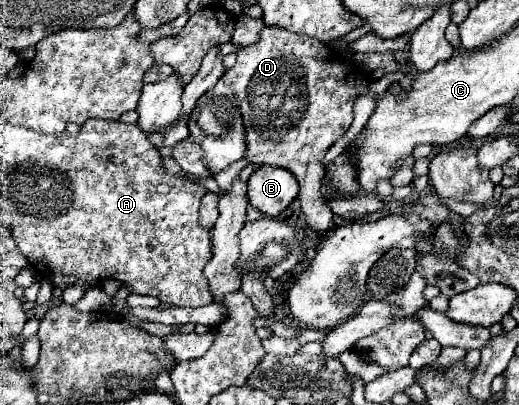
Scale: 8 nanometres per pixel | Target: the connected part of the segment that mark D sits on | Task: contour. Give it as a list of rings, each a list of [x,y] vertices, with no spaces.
[[[267,26],[261,30],[259,40],[251,46],[237,50],[237,64],[227,70],[225,82],[233,86],[235,96],[239,100],[241,118],[247,128],[247,156],[255,164],[281,166],[297,176],[299,182],[299,204],[307,218],[307,224],[319,234],[325,236],[333,228],[333,212],[327,208],[323,200],[323,176],[325,166],[321,158],[325,150],[335,144],[353,122],[353,102],[357,96],[367,94],[371,90],[371,80],[367,72],[355,66],[351,60],[337,56],[335,50],[313,40],[309,36],[299,36],[289,30]]]

